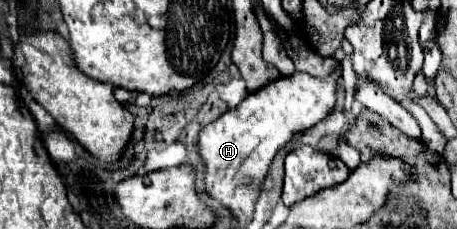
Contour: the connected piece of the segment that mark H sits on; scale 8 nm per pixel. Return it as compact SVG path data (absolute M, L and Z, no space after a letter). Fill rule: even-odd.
M295 71L249 93L237 109L205 125L197 141L197 153L205 165L205 193L219 203L255 203L275 153L295 133L317 125L333 109L337 77L339 71L325 79Z

